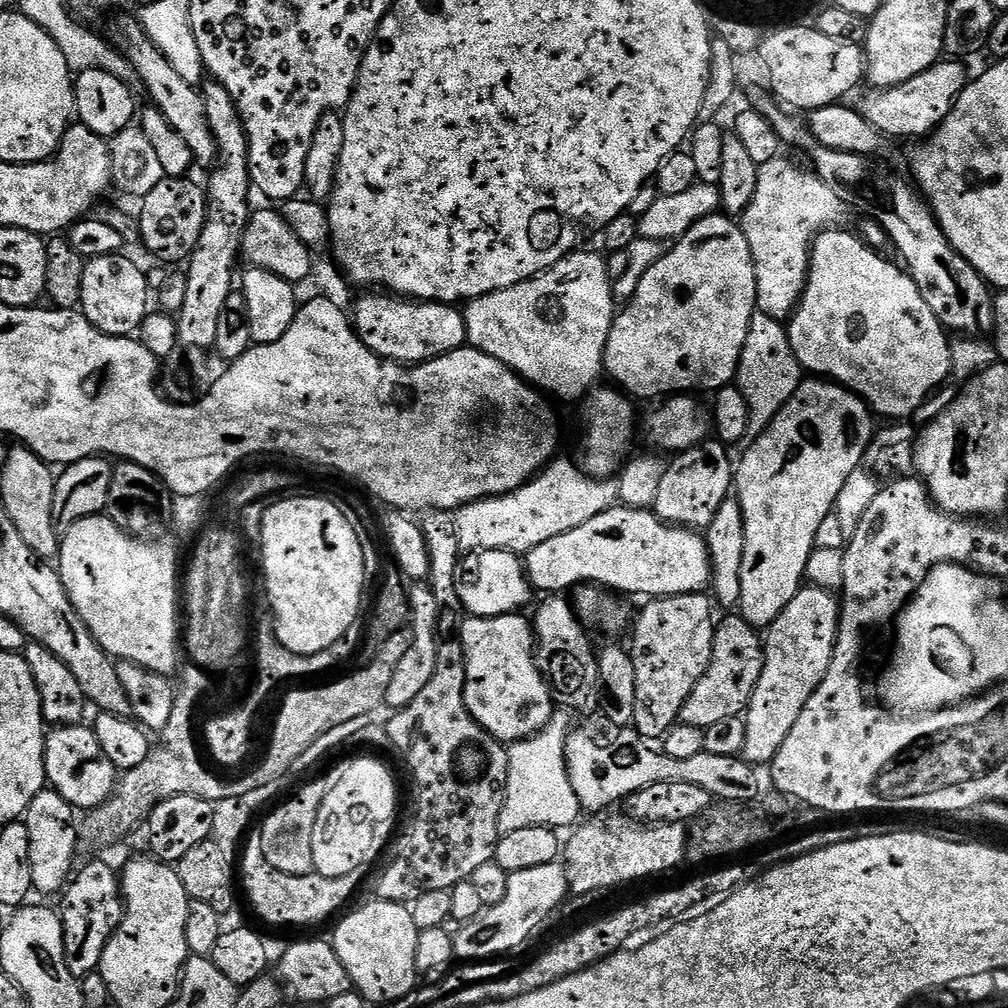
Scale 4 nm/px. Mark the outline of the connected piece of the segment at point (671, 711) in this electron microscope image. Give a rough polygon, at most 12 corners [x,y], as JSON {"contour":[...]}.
{"contour":[[704,592],[652,598],[631,629],[631,727],[656,742],[706,674]]}

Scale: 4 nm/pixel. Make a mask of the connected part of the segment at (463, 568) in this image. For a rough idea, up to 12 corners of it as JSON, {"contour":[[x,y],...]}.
{"contour":[[467,553],[455,590],[478,617],[511,615],[534,596],[523,559]]}

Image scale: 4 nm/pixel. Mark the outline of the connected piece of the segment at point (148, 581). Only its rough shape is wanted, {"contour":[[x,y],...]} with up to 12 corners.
{"contour":[[104,514],[58,571],[104,652],[178,668],[176,552]]}

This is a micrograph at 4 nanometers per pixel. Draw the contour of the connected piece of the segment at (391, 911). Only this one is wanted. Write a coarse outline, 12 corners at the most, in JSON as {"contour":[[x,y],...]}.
{"contour":[[375,898],[330,941],[369,1005],[410,995],[421,929]]}

